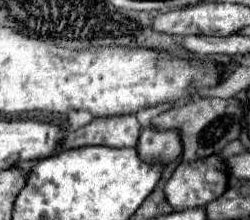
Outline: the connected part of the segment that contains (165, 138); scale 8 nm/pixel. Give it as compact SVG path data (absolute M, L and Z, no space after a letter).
M146 126L140 134L138 152L148 162L160 160L164 164L172 162L182 154L182 140L178 130L158 130L154 126Z

